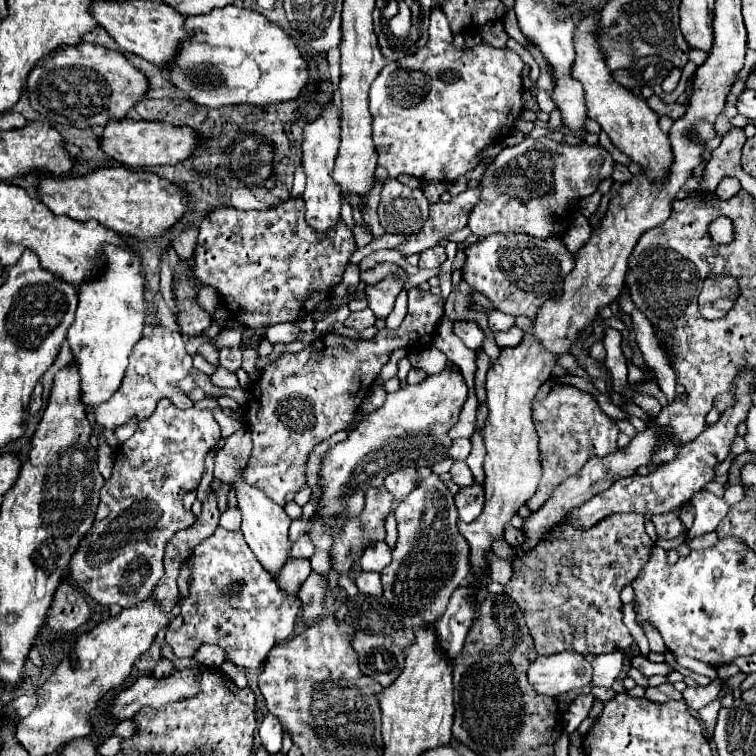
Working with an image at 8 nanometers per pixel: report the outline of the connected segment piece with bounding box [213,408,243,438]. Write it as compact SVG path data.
M220 408L213 411L213 416L220 425L221 437L223 438L229 437L232 435L232 433L243 427L241 422L236 421L233 418L229 418L227 415L221 412Z

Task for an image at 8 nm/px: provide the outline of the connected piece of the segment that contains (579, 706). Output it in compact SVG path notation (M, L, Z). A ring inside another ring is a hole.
M578 695L572 705L568 707L568 713L564 713L564 729L566 733L574 733L578 729L578 725L582 723L582 719L586 719L590 707L592 707L594 695Z

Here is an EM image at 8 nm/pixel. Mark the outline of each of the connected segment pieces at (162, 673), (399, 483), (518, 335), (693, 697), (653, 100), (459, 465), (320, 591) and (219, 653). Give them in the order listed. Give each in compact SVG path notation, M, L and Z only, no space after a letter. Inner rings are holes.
M161 657L154 668L153 675L154 677L168 677L172 673L173 668L174 665L169 659Z
M402 467L394 473L390 473L386 479L384 479L384 487L396 497L396 499L402 499L406 495L410 495L414 489L416 489L416 483L418 483L420 475L416 469L412 467Z
M512 327L506 333L494 333L494 339L498 343L498 347L516 347L522 343L524 333L518 327Z
M716 677L714 681L710 681L706 687L686 687L684 689L684 699L686 703L690 705L690 709L702 709L706 707L710 701L714 701L720 693L720 687L722 687L722 681Z
M652 95L647 103L659 116L668 116L673 120L680 118L688 109L688 105L677 102L665 103L658 96Z
M456 461L450 469L452 473L452 481L458 485L458 487L468 487L470 483L474 483L474 475L472 471L468 469L468 465L464 461Z
M312 571L310 577L302 583L302 587L298 591L298 599L302 601L302 609L304 609L304 619L308 623L322 615L322 611L324 611L324 607L322 607L324 593L326 593L326 579Z
M202 645L200 649L198 649L198 653L194 655L194 659L198 661L198 663L202 663L202 665L210 665L210 667L220 667L222 663L224 663L224 651L220 649L220 647L216 647L216 645Z

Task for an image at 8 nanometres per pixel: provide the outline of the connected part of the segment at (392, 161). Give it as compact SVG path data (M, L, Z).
M434 7L432 13L430 13L428 35L430 35L430 37L428 37L426 45L424 45L422 49L418 49L416 55L404 57L402 61L392 61L392 63L388 63L388 65L378 73L376 81L372 83L372 87L370 87L370 113L372 113L372 117L374 117L372 139L374 139L374 145L376 145L376 153L378 153L378 165L388 171L388 177L394 177L394 179L396 179L398 175L408 173L408 175L412 175L412 177L416 177L416 179L422 179L422 181L426 179L426 181L454 183L458 177L470 173L470 171L480 163L480 159L482 159L482 149L484 149L484 147L496 143L496 141L500 141L500 139L504 139L504 137L514 129L516 119L520 117L522 107L524 107L524 103L522 103L522 77L520 77L524 63L522 63L522 59L520 59L514 51L510 51L508 47L496 49L496 47L492 47L492 45L488 45L488 43L480 43L480 45L476 45L476 47L472 47L472 49L458 51L458 49L454 47L454 43L452 43L452 33L450 33L448 19L446 19L446 15L442 13L440 7Z

